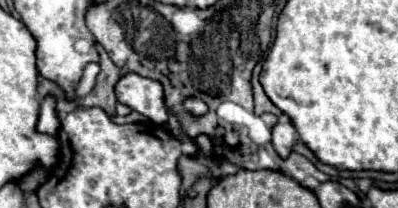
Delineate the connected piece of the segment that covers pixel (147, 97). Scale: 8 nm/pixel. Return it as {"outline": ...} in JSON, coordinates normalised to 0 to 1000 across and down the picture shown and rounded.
{"outline":[[[342,346],[302,365],[291,394],[291,471],[357,558],[377,567],[387,596],[412,596],[427,558],[427,519],[417,510],[412,471],[412,413]]]}

